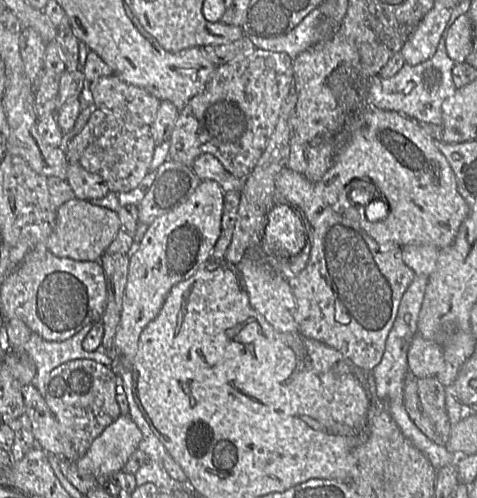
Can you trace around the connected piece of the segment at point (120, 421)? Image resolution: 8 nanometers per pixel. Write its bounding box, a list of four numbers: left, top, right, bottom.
[75,414,142,479]

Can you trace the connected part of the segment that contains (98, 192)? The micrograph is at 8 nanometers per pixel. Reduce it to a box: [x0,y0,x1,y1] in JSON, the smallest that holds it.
[66,163,109,201]

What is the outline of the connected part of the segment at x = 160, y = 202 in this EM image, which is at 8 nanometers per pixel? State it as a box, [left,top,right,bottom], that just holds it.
[138,161,200,225]

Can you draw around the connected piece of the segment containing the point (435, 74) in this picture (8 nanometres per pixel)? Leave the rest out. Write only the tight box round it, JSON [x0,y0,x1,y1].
[364,32,457,125]

